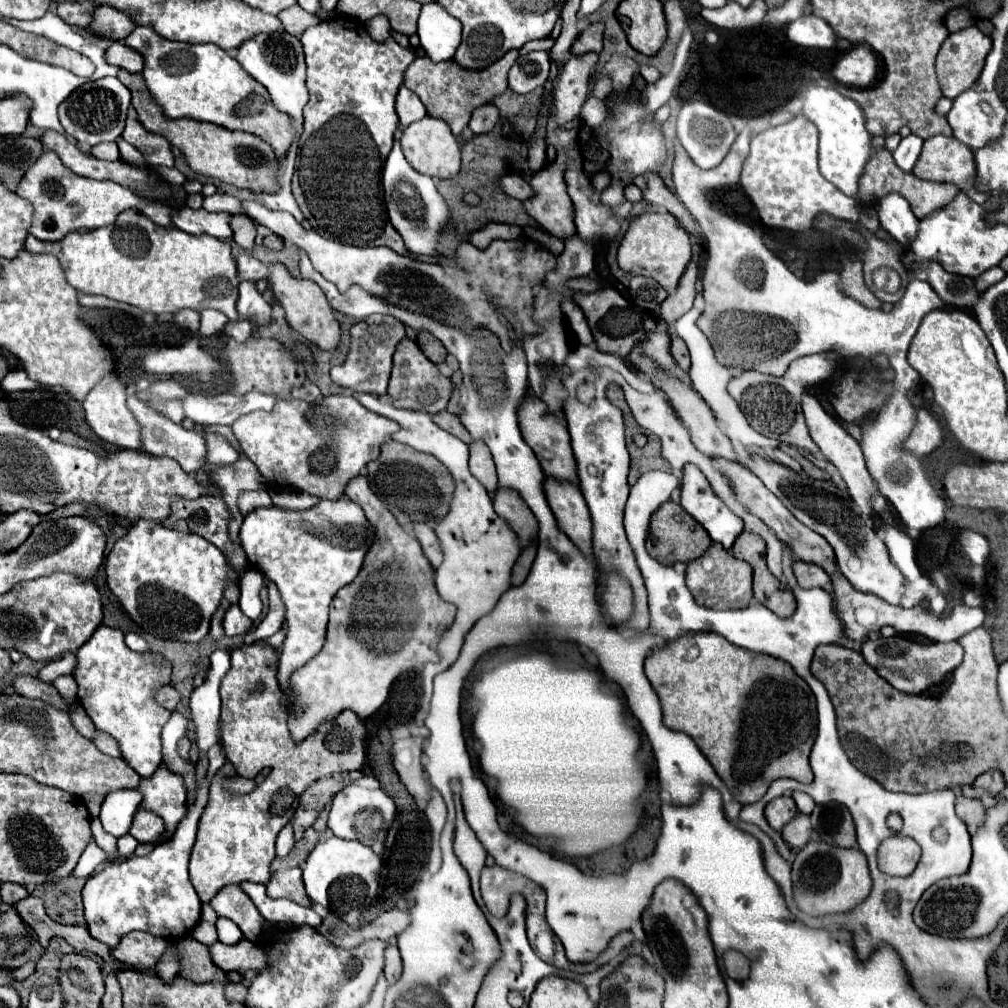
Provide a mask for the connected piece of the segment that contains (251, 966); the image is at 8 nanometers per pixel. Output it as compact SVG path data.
M245 938L239 940L239 944L235 944L235 946L215 942L209 950L211 950L213 962L219 968L223 968L225 972L229 972L229 970L237 970L237 972L263 970L267 966L267 954Z

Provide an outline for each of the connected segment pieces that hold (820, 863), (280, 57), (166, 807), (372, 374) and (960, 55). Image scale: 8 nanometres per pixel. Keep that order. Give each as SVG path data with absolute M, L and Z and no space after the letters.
M809 842L793 862L793 892L801 912L809 916L843 914L861 904L871 892L867 858L859 850L833 848L823 842Z
M275 32L275 34L257 34L247 40L247 44L241 44L237 48L237 62L257 80L261 82L269 94L273 104L289 118L297 128L303 124L303 108L309 102L309 92L305 86L305 58L303 58L303 44L297 36L287 32Z
M163 762L151 778L141 778L137 790L143 794L139 806L159 814L167 824L167 832L175 832L175 824L187 814L187 792L181 776L169 772Z
M373 314L365 320L357 322L351 328L351 350L347 354L347 360L341 366L331 368L331 380L343 388L351 388L355 392L371 392L371 394L385 394L387 382L391 374L391 362L393 352L401 340L405 340L407 332L405 326L399 324L391 316Z
M969 26L965 30L949 34L947 40L943 42L943 46L941 46L939 54L937 54L937 62L935 62L937 80L939 80L943 96L953 100L961 92L965 92L979 78L989 50L991 50L991 38L985 36L977 26Z

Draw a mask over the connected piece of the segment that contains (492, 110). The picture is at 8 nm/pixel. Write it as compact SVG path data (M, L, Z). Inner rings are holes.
M487 104L487 106L481 106L481 108L477 108L473 112L469 128L475 134L485 134L485 132L489 132L497 124L497 120L499 120L499 110L493 104Z

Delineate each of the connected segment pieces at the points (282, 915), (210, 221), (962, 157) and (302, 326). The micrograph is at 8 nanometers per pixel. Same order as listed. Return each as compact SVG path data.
M243 882L241 888L247 892L247 896L253 900L253 904L259 908L259 912L268 922L275 924L284 930L321 924L321 916L315 914L313 908L303 908L289 900L273 900L261 892L261 884Z
M183 206L181 210L173 210L173 224L189 234L209 234L215 238L231 240L233 238L233 228L231 220L235 214L227 212L207 212L203 208L193 210L189 206Z
M931 136L929 140L923 142L923 150L921 156L913 168L913 174L917 178L923 180L931 180L931 182L951 182L955 184L959 190L967 192L969 198L973 198L975 202L981 202L981 192L975 188L975 178L977 178L977 168L975 168L975 158L973 152L961 144L957 138L947 138L947 136Z
M245 250L243 254L237 256L237 272L241 280L261 280L265 278L271 286L273 292L277 296L277 302L285 308L285 316L289 326L299 332L307 342L319 346L321 350L335 350L339 346L341 340L341 328L339 322L333 314L331 304L325 300L325 294L321 292L321 288L317 284L313 284L313 280L303 280L303 278L293 278L285 266L281 264L263 264L259 262L249 250Z

